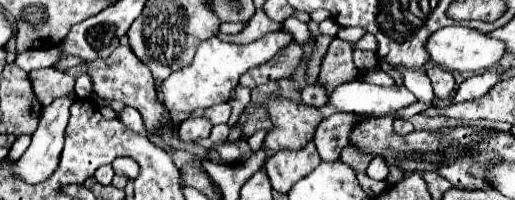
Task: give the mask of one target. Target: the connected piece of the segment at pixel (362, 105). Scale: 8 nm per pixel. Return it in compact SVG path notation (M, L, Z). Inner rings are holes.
M350 81L338 85L330 93L326 105L342 113L388 115L414 101L416 97L406 87L398 87L398 85L380 87L366 81Z

